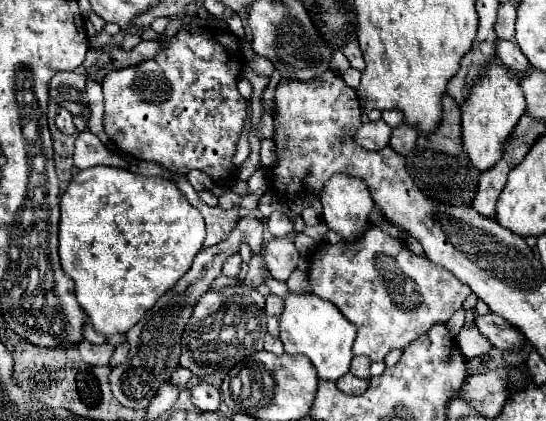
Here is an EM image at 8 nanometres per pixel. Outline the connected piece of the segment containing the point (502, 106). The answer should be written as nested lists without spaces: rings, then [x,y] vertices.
[[[494,60],[494,66],[474,84],[468,100],[462,106],[462,150],[468,154],[474,168],[484,174],[504,154],[504,146],[514,132],[514,126],[526,110],[524,94],[518,80],[510,76],[510,70]]]

